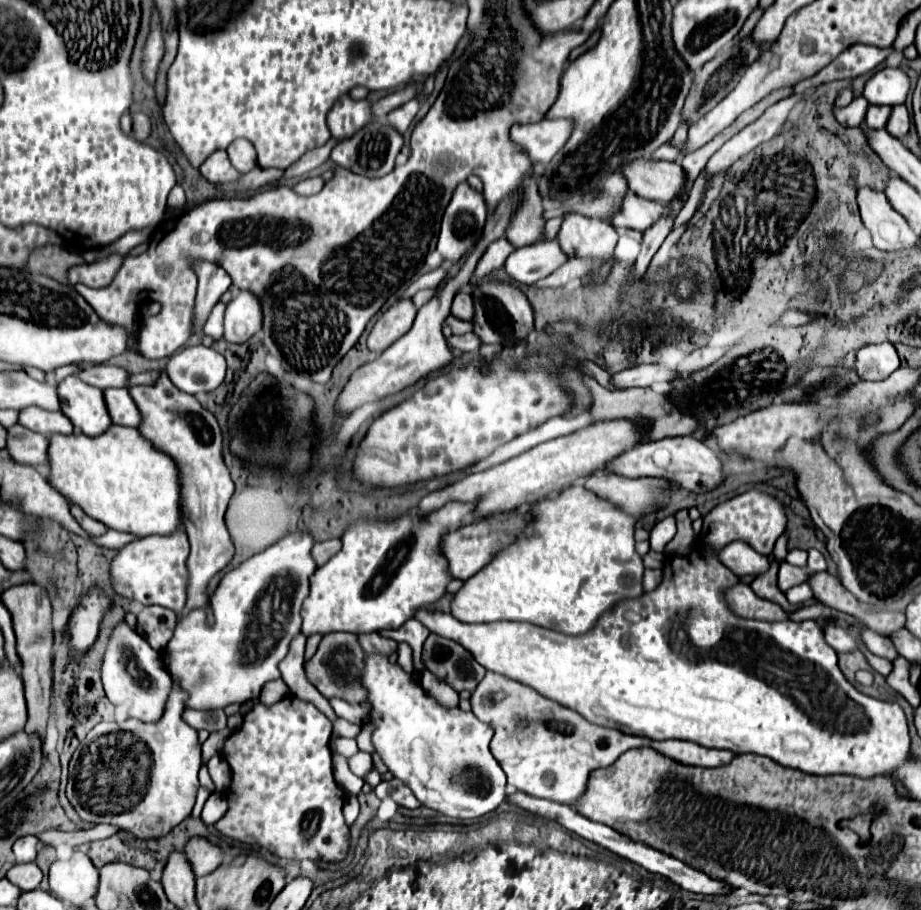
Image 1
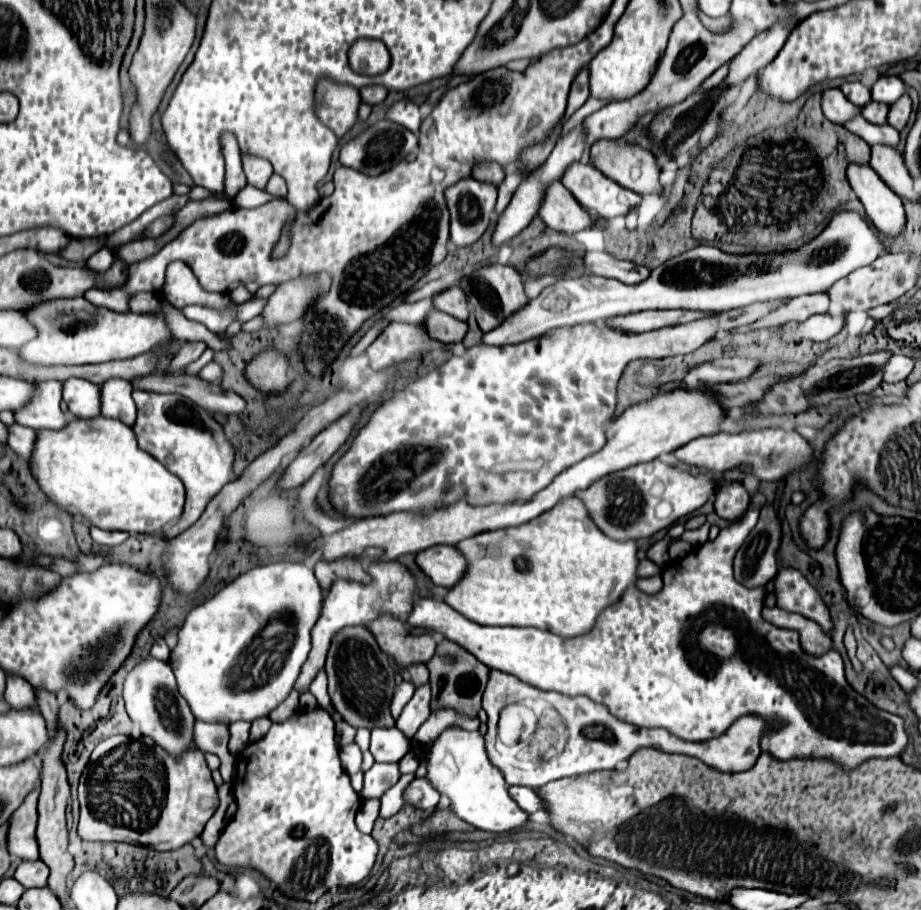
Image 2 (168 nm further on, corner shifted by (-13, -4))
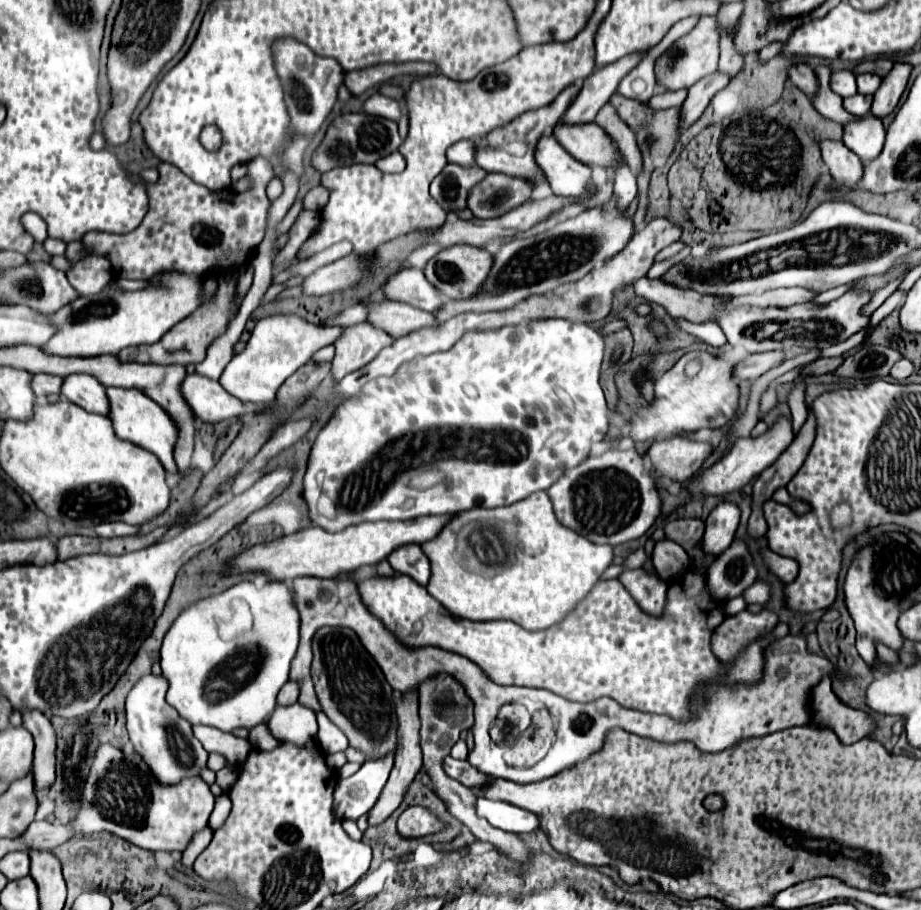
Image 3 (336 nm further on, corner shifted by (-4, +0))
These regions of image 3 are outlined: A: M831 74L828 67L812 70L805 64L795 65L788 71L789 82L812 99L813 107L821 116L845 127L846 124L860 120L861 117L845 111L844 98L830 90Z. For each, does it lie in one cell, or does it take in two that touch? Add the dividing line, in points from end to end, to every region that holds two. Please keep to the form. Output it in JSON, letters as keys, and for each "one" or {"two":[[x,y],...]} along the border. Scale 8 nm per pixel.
{"A":{"two":[[814,70],[819,86],[812,99]]}}

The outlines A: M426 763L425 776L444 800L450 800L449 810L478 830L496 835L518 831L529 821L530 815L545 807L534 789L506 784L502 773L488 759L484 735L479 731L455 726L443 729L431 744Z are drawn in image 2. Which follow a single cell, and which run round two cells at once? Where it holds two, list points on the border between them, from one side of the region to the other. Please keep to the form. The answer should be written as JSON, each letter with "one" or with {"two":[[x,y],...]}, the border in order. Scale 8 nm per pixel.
{"A":{"two":[[509,785],[507,789],[508,795],[529,815]]}}

